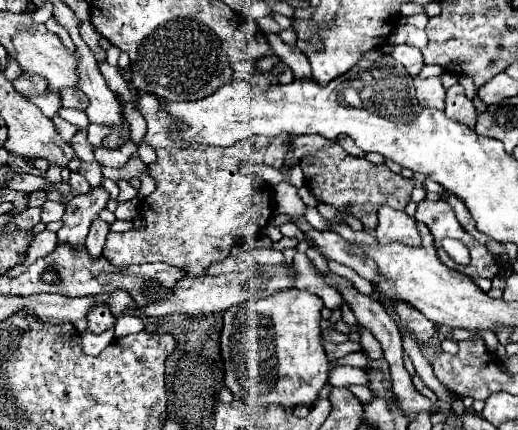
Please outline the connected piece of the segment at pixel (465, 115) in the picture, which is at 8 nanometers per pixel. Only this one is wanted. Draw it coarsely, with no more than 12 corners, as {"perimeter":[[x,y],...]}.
{"perimeter":[[462,85],[446,91],[446,115],[476,127],[476,107]]}

